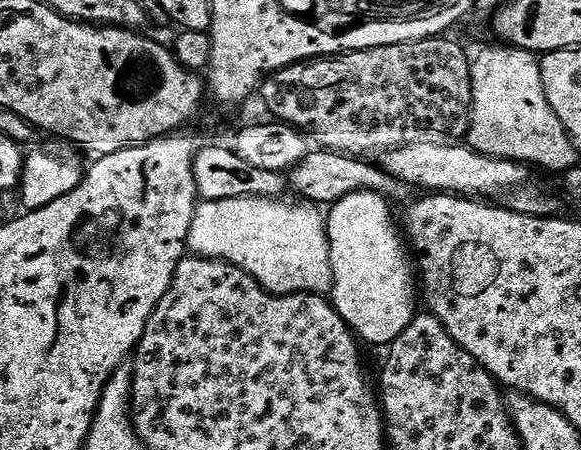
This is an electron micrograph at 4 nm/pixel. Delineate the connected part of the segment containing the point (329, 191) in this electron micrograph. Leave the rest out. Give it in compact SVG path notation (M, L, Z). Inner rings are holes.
M326 148L312 149L289 170L290 189L292 191L295 189L300 199L312 204L337 203L353 190L368 190L388 200L403 198L409 193L407 183L387 173L382 165L375 163L374 166L367 161L371 160L364 160L362 157L350 154L338 154L335 150Z

